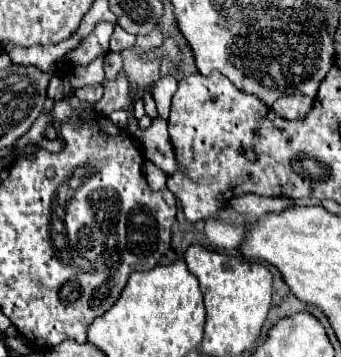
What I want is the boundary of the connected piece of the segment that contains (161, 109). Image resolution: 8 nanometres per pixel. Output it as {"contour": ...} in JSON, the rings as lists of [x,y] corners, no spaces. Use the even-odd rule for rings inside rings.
{"contour":[[[174,75],[160,77],[151,89],[152,97],[154,101],[156,101],[158,115],[160,115],[162,119],[168,119],[168,113],[170,113],[170,101],[172,101],[174,91],[176,91],[176,77],[174,77]]]}

